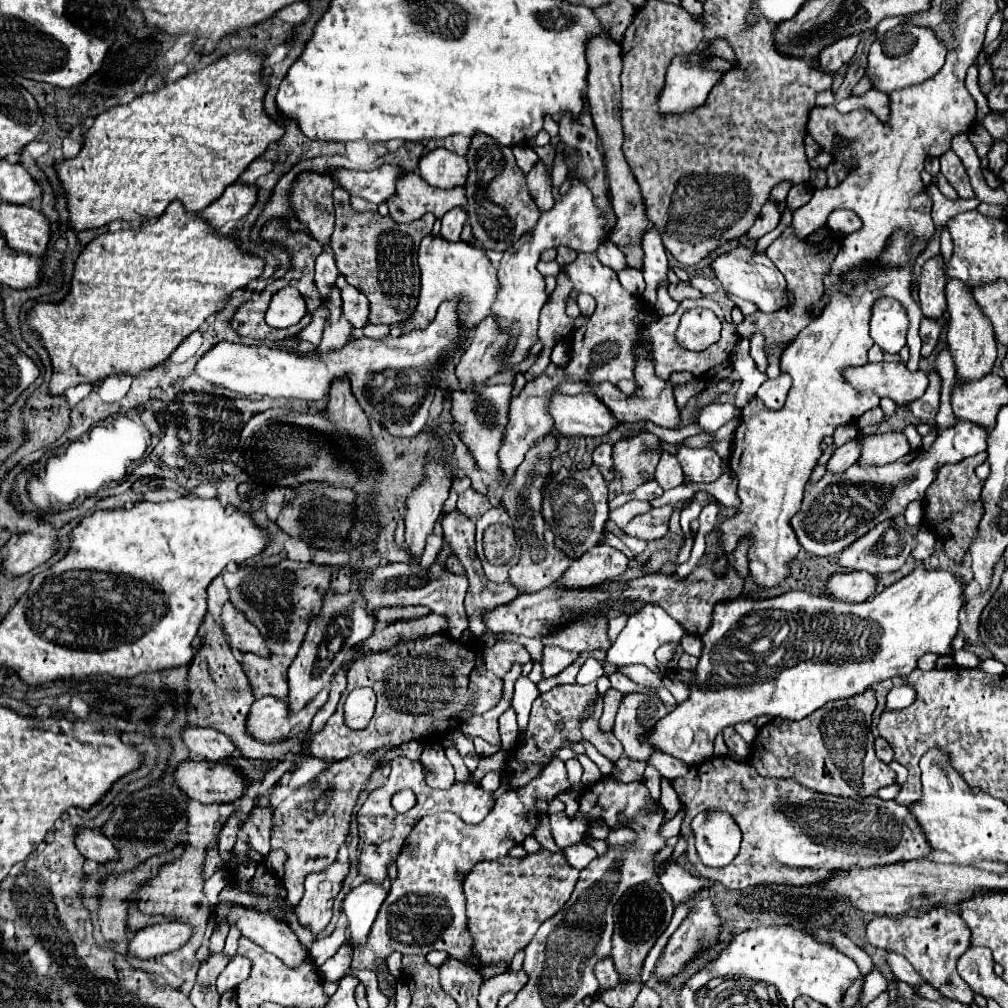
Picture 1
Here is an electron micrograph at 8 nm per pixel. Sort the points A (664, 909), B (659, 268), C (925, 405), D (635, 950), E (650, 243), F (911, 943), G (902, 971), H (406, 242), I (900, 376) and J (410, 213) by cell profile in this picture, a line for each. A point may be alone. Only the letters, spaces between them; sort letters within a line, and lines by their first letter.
A D
B E
C
F
G
H
I
J

